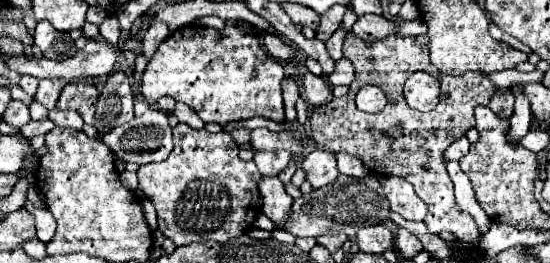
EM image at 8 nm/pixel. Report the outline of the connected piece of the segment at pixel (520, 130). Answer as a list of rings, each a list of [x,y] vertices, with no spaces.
[[[514,85],[512,87],[512,93],[516,97],[516,103],[514,105],[514,115],[510,117],[510,137],[512,139],[518,139],[522,135],[526,135],[530,131],[530,125],[532,125],[532,117],[530,117],[530,107],[528,107],[528,101],[522,97],[522,85]]]

